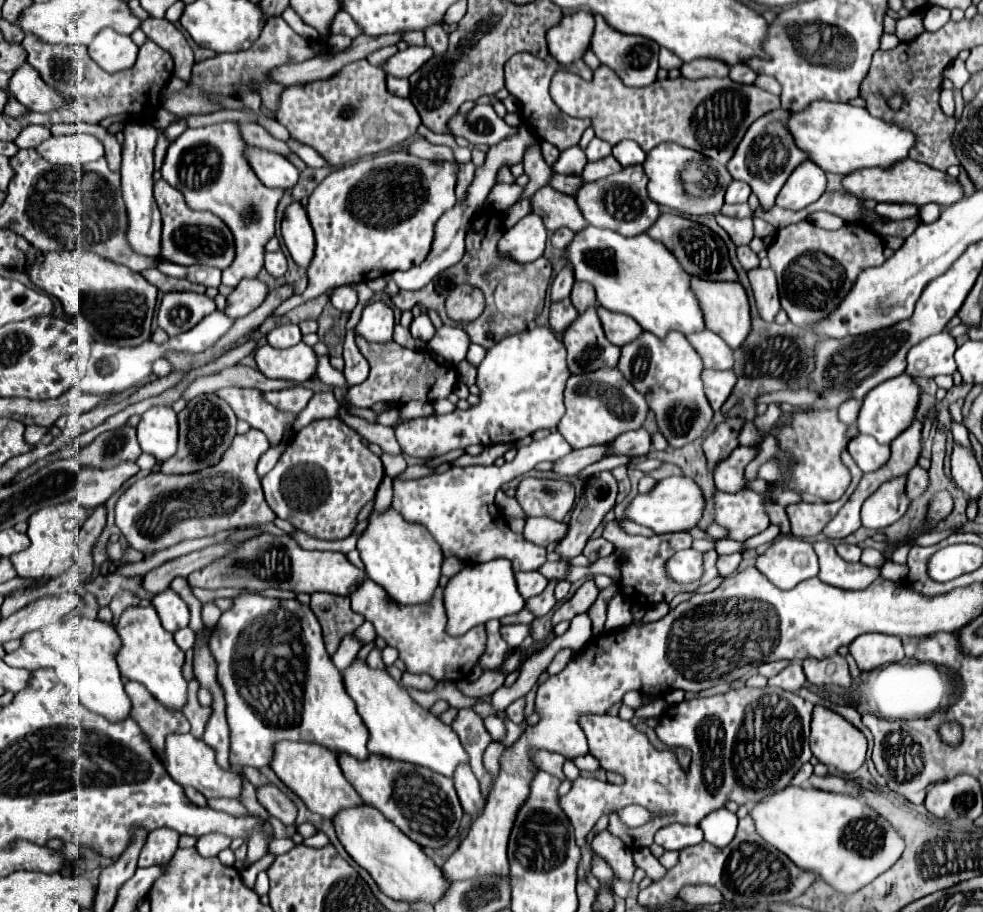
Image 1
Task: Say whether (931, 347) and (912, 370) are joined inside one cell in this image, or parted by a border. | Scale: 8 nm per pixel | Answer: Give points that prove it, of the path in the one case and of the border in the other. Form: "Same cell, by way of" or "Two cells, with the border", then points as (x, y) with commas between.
Same cell, by way of (912, 359)

